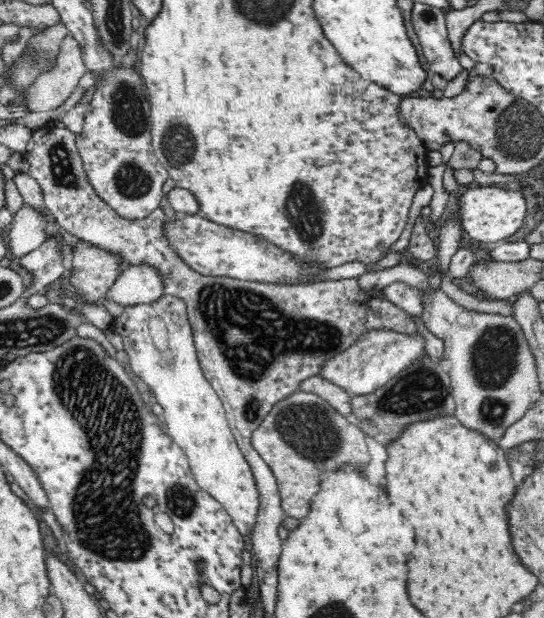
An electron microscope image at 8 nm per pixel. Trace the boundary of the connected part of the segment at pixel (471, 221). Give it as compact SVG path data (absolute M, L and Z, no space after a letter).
M473 185L460 197L462 227L472 239L482 243L500 243L506 237L514 235L521 229L526 215L527 205L522 193L516 193L506 187Z

